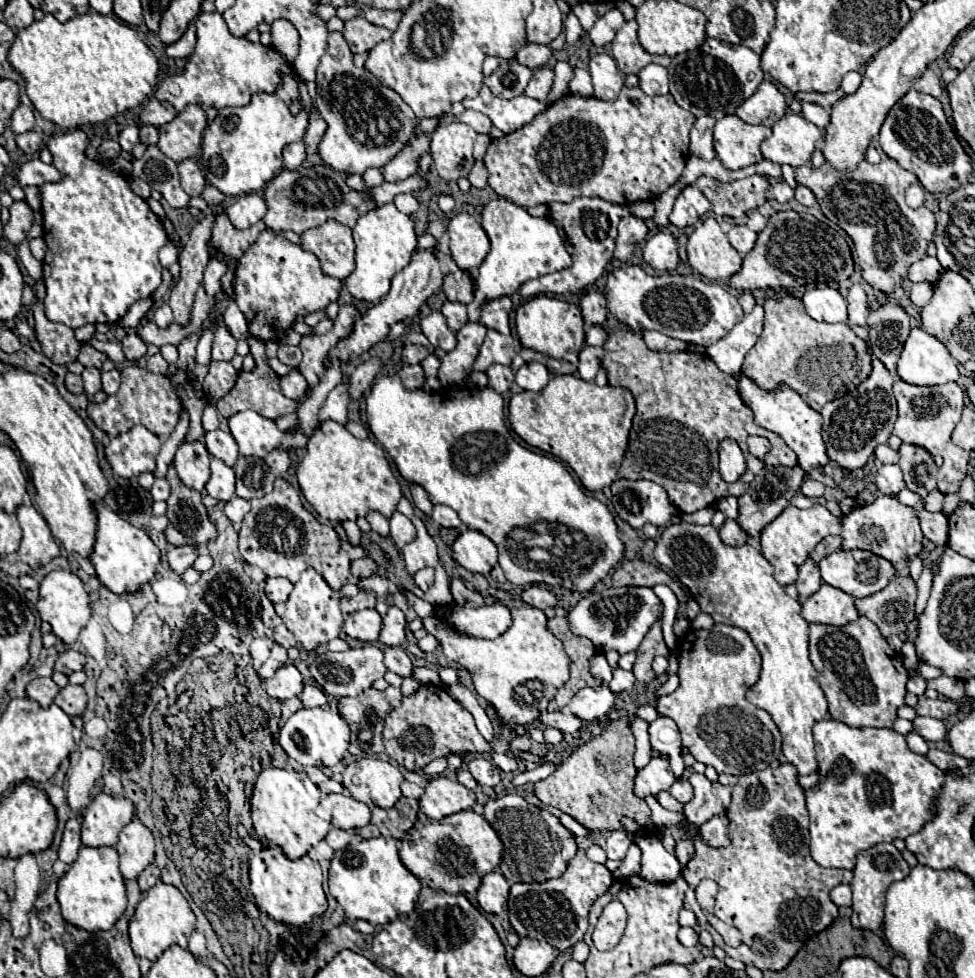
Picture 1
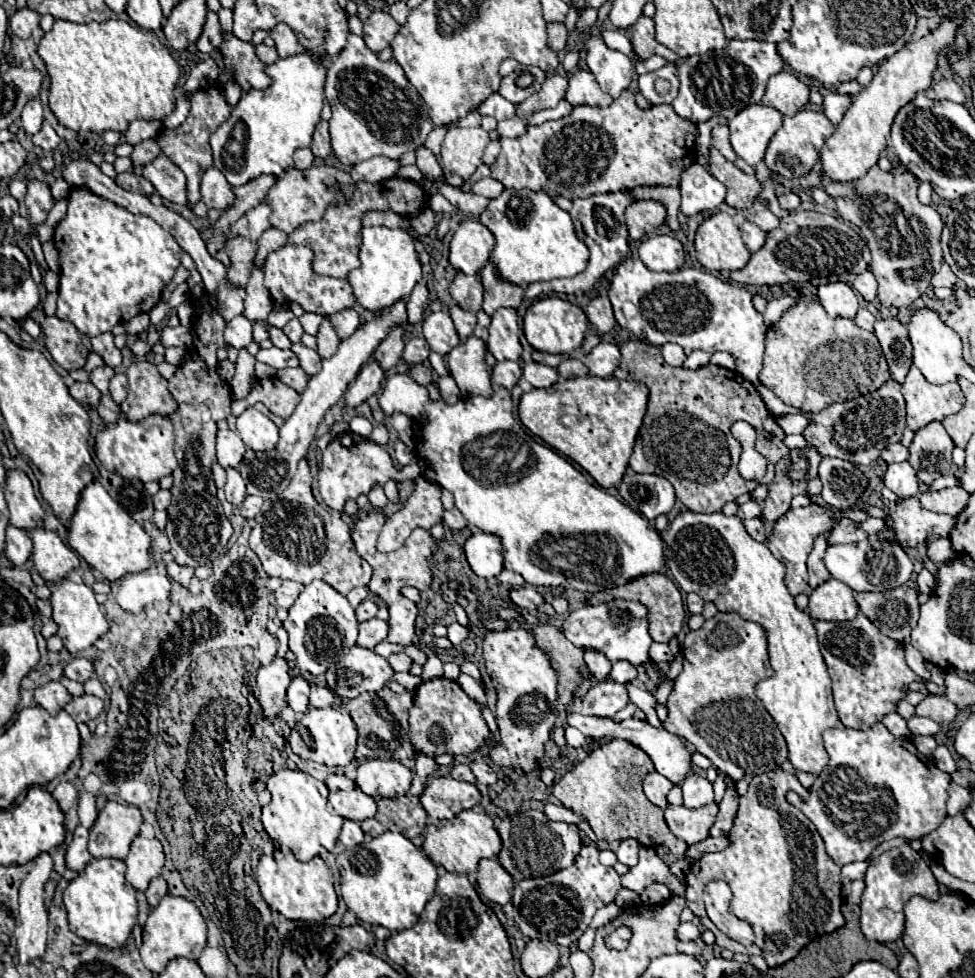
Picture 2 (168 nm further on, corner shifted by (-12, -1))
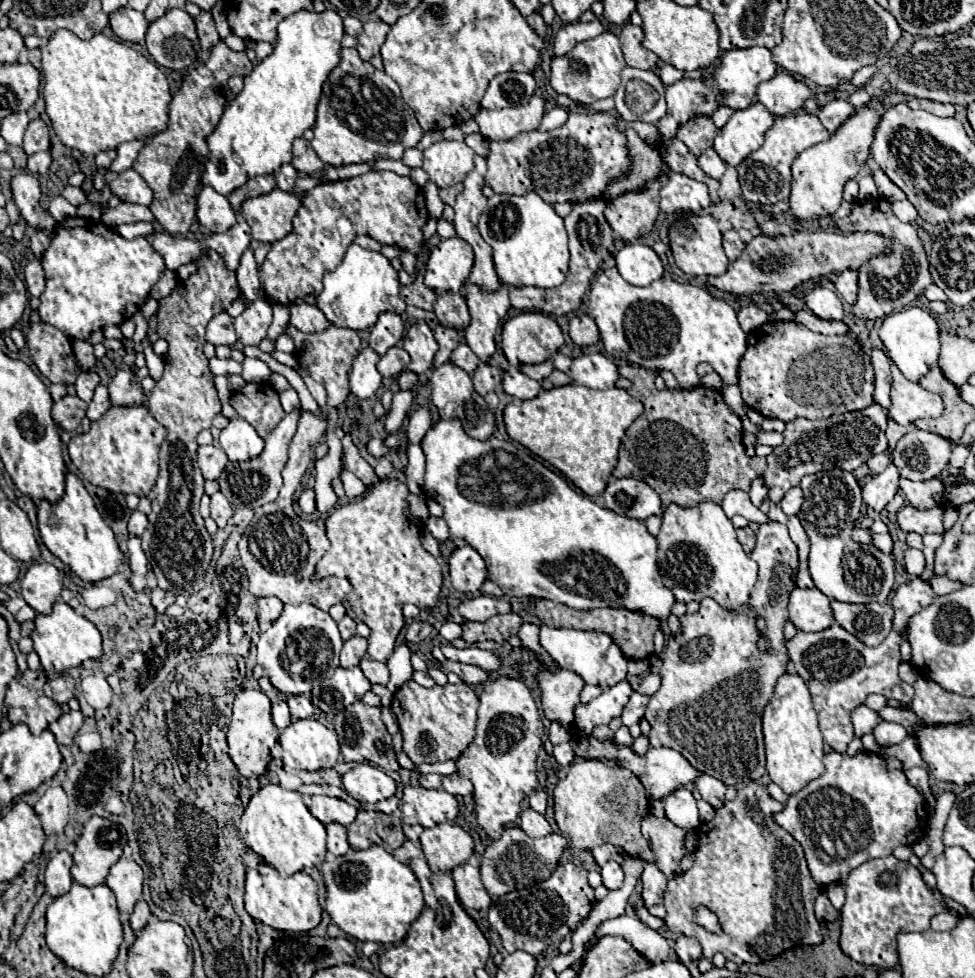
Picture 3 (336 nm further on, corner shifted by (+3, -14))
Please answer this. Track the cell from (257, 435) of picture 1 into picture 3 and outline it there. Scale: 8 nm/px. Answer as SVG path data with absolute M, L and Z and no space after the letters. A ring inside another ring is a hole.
M234 418L220 432L220 446L232 462L246 462L262 454L264 440L244 418Z

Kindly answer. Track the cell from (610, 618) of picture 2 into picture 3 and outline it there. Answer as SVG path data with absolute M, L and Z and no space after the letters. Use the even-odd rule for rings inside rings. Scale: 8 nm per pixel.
M540 626L540 646L560 664L562 670L570 670L582 676L586 684L610 688L626 678L628 660L624 658L620 648L612 642L612 638L602 632L578 632L566 628Z

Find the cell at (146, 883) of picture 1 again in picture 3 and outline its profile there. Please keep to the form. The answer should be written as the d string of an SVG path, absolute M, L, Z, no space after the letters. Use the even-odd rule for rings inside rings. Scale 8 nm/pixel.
M140 900L140 902L134 906L134 912L132 912L132 916L130 916L130 926L132 926L132 930L138 934L138 932L148 924L148 920L150 920L150 910L148 910L146 902Z

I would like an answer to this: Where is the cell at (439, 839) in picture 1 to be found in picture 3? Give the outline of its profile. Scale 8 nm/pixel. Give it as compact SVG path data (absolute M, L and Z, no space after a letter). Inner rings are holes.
M436 824L420 834L422 850L430 870L450 872L454 866L468 862L474 854L474 840L456 824Z

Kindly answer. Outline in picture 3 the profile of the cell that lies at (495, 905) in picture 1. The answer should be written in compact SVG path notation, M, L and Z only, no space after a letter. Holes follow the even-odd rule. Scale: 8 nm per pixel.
M466 862L456 866L452 870L452 880L462 906L474 908L474 910L490 908L492 900L480 882L480 868L476 866L476 862Z

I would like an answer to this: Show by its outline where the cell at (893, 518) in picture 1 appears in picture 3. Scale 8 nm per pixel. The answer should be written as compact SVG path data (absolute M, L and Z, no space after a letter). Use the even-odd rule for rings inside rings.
M906 504L898 510L898 524L904 532L918 534L942 534L944 532L944 506L934 506L930 510L918 510L912 504Z

